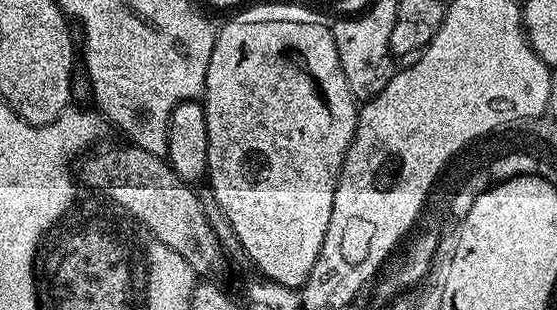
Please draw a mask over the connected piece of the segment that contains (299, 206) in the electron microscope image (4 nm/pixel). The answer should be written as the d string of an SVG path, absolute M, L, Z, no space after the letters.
M272 18L269 22L228 22L224 27L216 30L216 43L214 44L214 52L210 52L210 64L206 68L206 84L204 85L204 93L202 95L202 105L205 112L206 136L209 140L208 154L208 171L206 182L212 188L214 199L218 200L218 206L221 212L225 214L229 220L231 227L237 234L238 240L242 242L242 248L248 253L249 260L253 267L261 270L263 277L269 282L277 282L279 286L290 286L299 288L310 276L310 272L314 268L314 260L318 260L320 249L322 248L322 240L326 236L326 228L330 228L330 212L334 208L334 192L336 191L336 182L340 178L342 172L342 164L346 160L346 152L352 143L352 137L356 131L356 115L358 113L357 99L352 97L350 88L346 84L346 76L340 67L338 60L338 48L334 44L334 36L331 29L327 25L323 26L320 22L291 22L288 18Z

